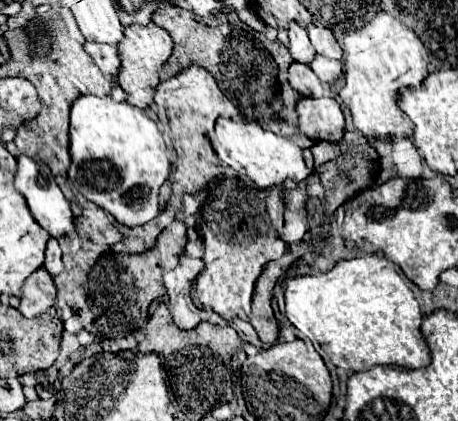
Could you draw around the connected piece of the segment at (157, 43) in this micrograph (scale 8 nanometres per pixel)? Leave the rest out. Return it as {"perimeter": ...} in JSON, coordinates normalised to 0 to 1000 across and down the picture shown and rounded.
{"perimeter":[[[284,59],[271,69],[271,93],[258,102],[262,126],[262,173],[258,202],[279,221],[279,245],[319,259],[336,240],[336,216],[345,202],[345,164],[376,131],[376,88],[354,64],[328,59]]]}

